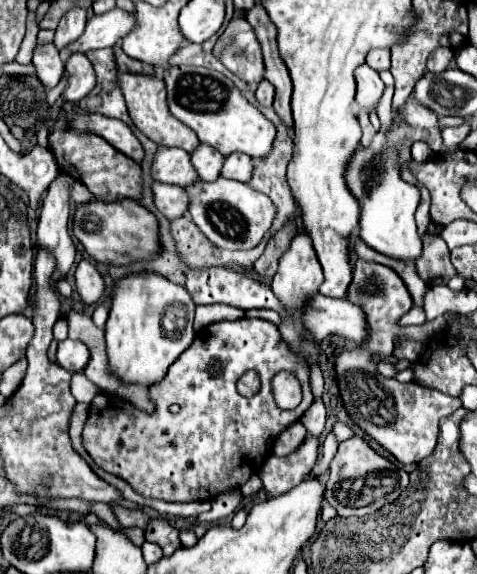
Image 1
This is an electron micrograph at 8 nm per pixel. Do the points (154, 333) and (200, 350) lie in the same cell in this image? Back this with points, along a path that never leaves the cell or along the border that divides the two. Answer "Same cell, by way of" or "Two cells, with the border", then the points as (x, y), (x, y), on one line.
Two cells, with the border (149, 389), (165, 378), (170, 366), (176, 362), (184, 350), (187, 350), (192, 345), (196, 330)

